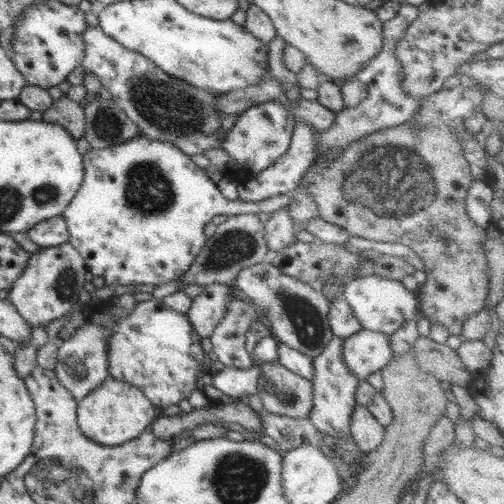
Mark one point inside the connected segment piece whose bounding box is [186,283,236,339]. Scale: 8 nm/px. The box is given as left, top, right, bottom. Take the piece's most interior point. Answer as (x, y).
(207, 309)

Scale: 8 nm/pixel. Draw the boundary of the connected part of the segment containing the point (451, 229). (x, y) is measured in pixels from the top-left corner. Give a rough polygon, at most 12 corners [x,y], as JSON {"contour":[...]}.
{"contour":[[410,121],[298,187],[351,236],[424,262],[420,313],[461,336],[493,288],[448,125]]}

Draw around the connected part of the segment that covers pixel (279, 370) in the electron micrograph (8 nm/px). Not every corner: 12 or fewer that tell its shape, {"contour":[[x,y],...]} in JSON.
{"contour":[[258,362],[266,411],[308,419],[313,384],[280,362]]}

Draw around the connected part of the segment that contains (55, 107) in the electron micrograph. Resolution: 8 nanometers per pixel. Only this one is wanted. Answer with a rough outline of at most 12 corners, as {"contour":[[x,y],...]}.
{"contour":[[68,97],[54,100],[43,121],[56,123],[78,141],[85,113]]}

